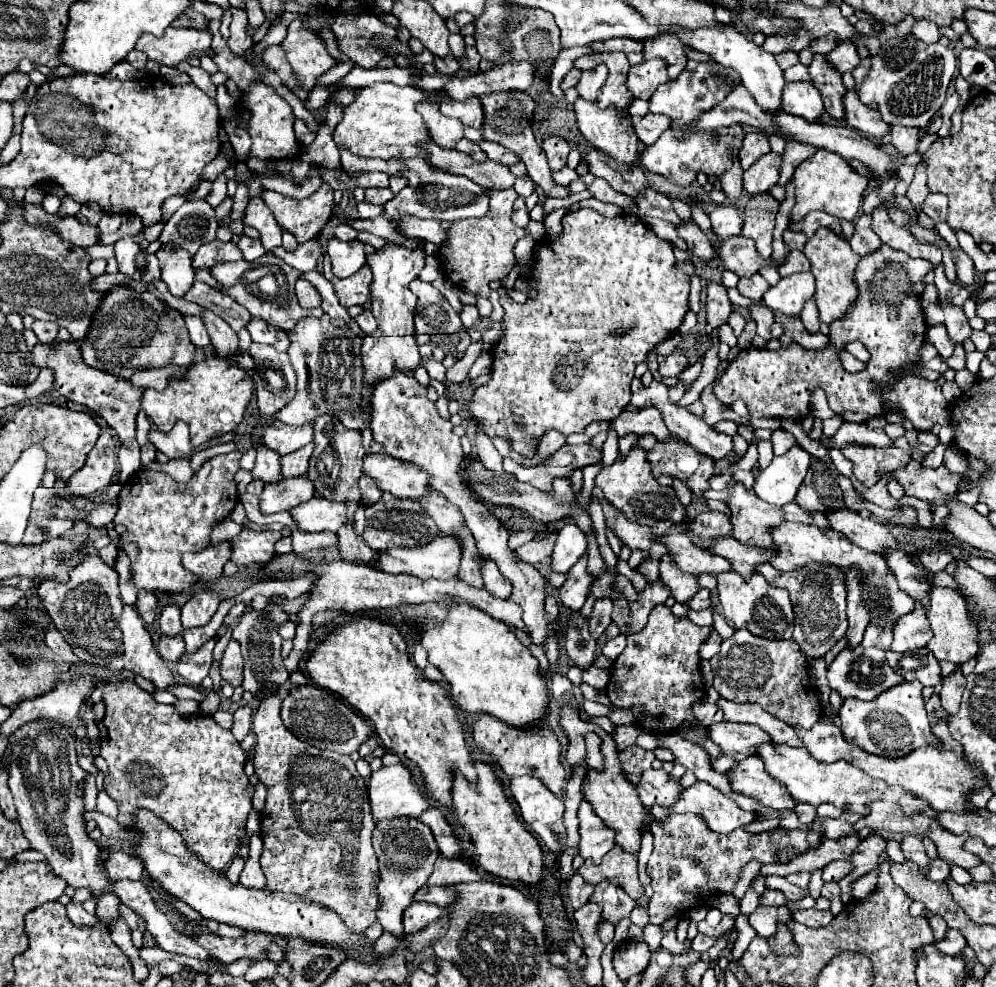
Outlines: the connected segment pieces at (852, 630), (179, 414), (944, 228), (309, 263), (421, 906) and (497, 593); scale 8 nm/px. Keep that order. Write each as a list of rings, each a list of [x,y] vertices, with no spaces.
[[[855,573],[855,581],[847,585],[847,619],[849,619],[849,629],[845,633],[847,637],[847,647],[855,649],[861,645],[865,627],[869,625],[871,611],[865,607],[861,599],[861,587],[859,587],[859,573]]]
[[[209,357],[195,363],[187,371],[187,379],[171,379],[163,391],[147,389],[141,401],[153,425],[167,433],[177,421],[185,421],[191,431],[191,445],[199,447],[215,437],[231,433],[241,421],[253,395],[253,381],[249,373],[223,357]]]
[[[946,222],[936,223],[936,228],[943,239],[954,249],[960,248],[955,237],[955,231]]]
[[[311,239],[303,245],[299,245],[295,251],[285,251],[283,247],[275,247],[275,249],[271,249],[271,255],[279,257],[287,265],[307,273],[307,271],[313,271],[317,267],[317,261],[321,257],[321,245],[317,239]]]
[[[411,903],[403,911],[403,931],[405,935],[415,935],[429,923],[439,919],[439,907],[431,903]]]
[[[485,561],[483,567],[483,581],[485,581],[485,589],[499,599],[509,599],[511,595],[511,581],[507,581],[507,577],[503,577],[499,573],[499,569],[495,569],[495,565],[491,565],[491,561]]]

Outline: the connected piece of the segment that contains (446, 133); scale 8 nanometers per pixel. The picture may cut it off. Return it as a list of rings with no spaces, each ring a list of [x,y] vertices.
[[[423,103],[423,105],[419,105],[419,113],[427,121],[427,125],[431,129],[431,139],[439,147],[453,149],[455,143],[463,137],[463,125],[459,125],[459,121],[455,121],[455,119],[441,115],[439,105]]]

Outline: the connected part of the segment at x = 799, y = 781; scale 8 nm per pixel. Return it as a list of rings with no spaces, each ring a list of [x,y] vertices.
[[[763,745],[763,749],[759,749],[759,757],[765,761],[765,767],[771,773],[771,777],[785,783],[785,787],[789,789],[789,793],[793,795],[795,801],[805,801],[805,803],[811,803],[811,805],[831,803],[845,813],[869,815],[869,803],[871,801],[892,799],[893,803],[901,805],[903,813],[907,813],[907,815],[923,813],[927,817],[935,817],[935,819],[939,817],[939,813],[933,811],[927,801],[919,799],[911,791],[907,791],[899,785],[887,785],[881,779],[873,779],[867,773],[855,769],[853,765],[847,765],[845,761],[819,763],[803,747],[795,749],[795,747],[789,747],[789,745]]]

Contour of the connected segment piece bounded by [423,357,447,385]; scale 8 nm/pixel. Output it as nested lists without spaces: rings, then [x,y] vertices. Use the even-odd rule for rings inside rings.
[[[423,357],[423,365],[425,365],[425,369],[429,371],[431,379],[437,379],[439,383],[447,385],[447,379],[445,379],[445,371],[447,371],[447,369],[445,369],[441,363],[437,363],[433,357]]]

